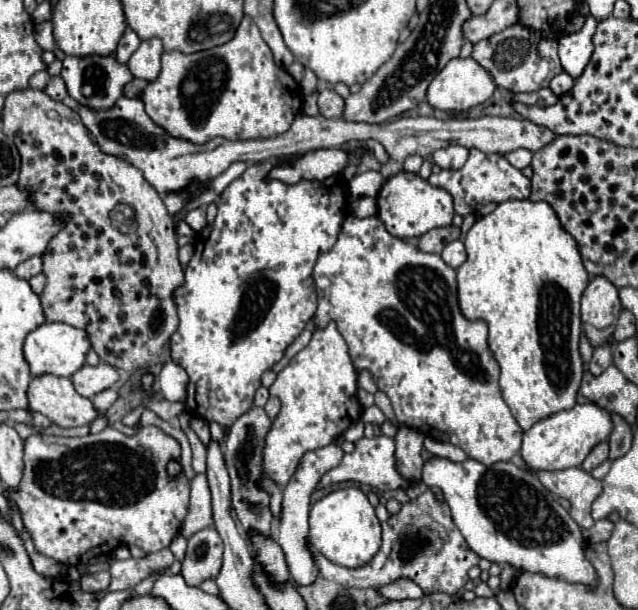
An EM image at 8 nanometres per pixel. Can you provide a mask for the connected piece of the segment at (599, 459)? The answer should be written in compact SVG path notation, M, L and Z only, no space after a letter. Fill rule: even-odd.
M600 442L598 446L594 446L594 448L592 448L592 452L590 452L590 454L588 454L588 458L584 460L582 468L584 468L586 472L590 472L590 470L592 470L592 468L596 468L598 464L602 464L606 458L608 458L608 442Z

